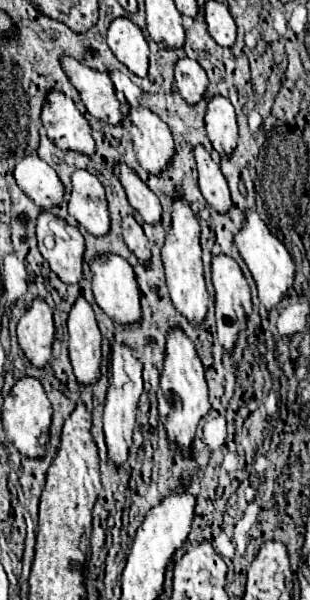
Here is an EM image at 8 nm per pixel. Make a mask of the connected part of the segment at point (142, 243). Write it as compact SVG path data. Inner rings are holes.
M133 215L123 217L123 239L127 243L127 247L131 249L131 253L135 253L135 257L139 261L149 261L149 243L147 237L139 225L139 221Z

